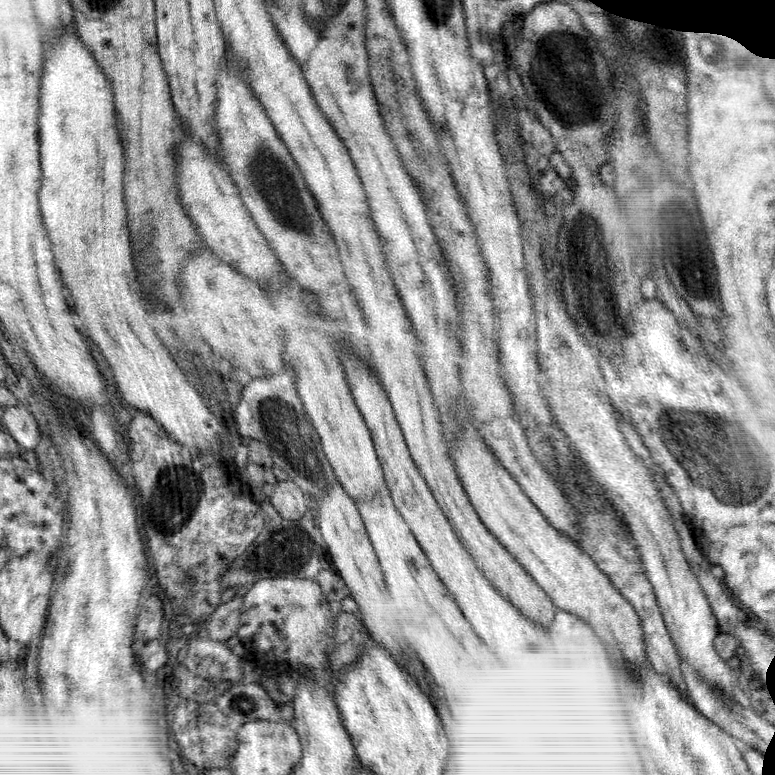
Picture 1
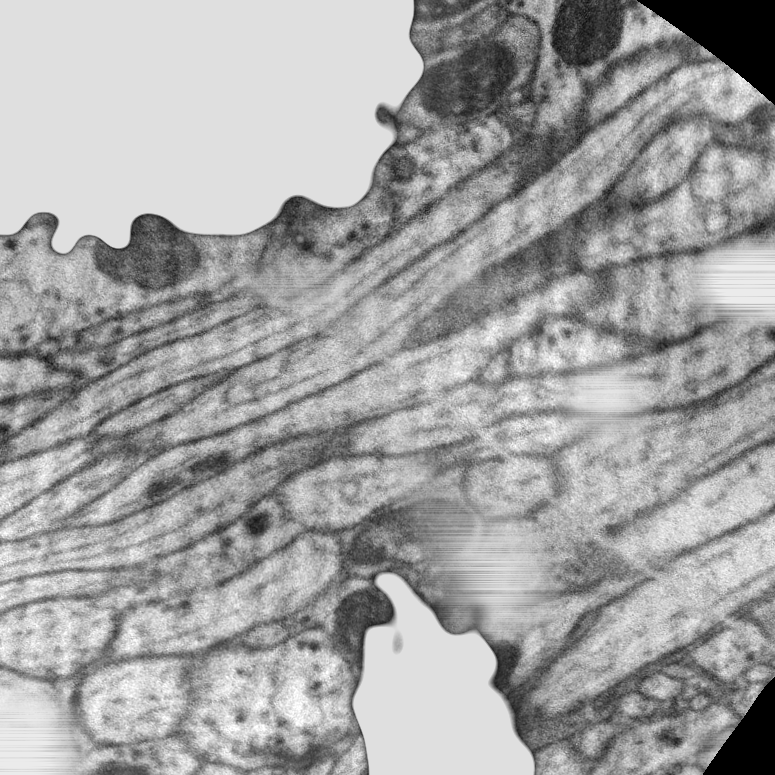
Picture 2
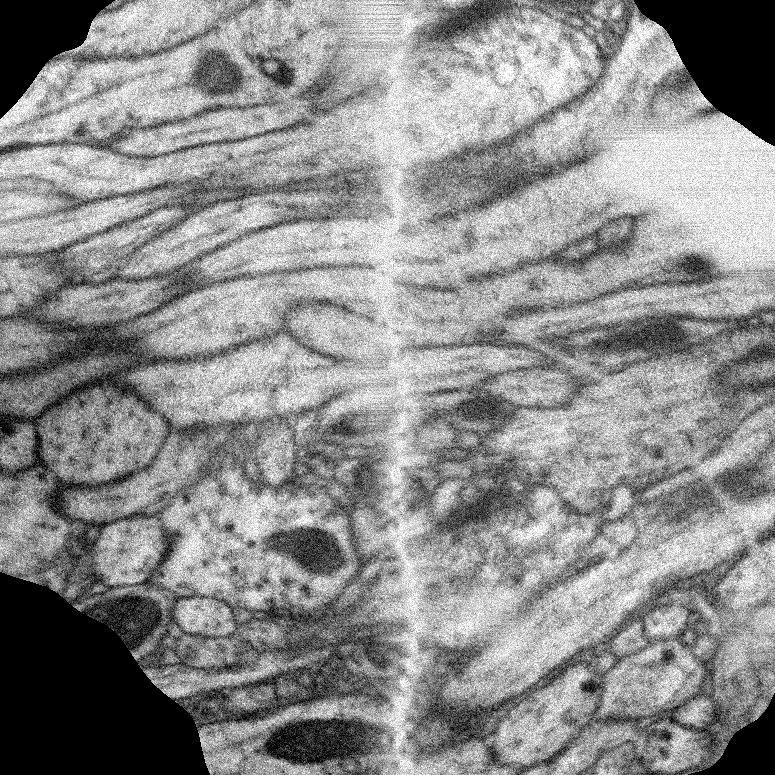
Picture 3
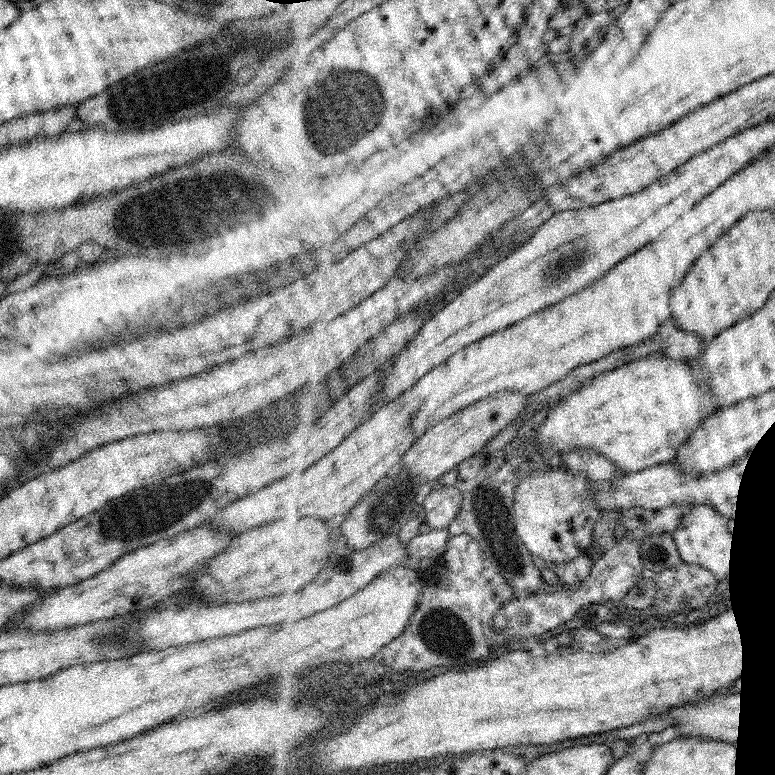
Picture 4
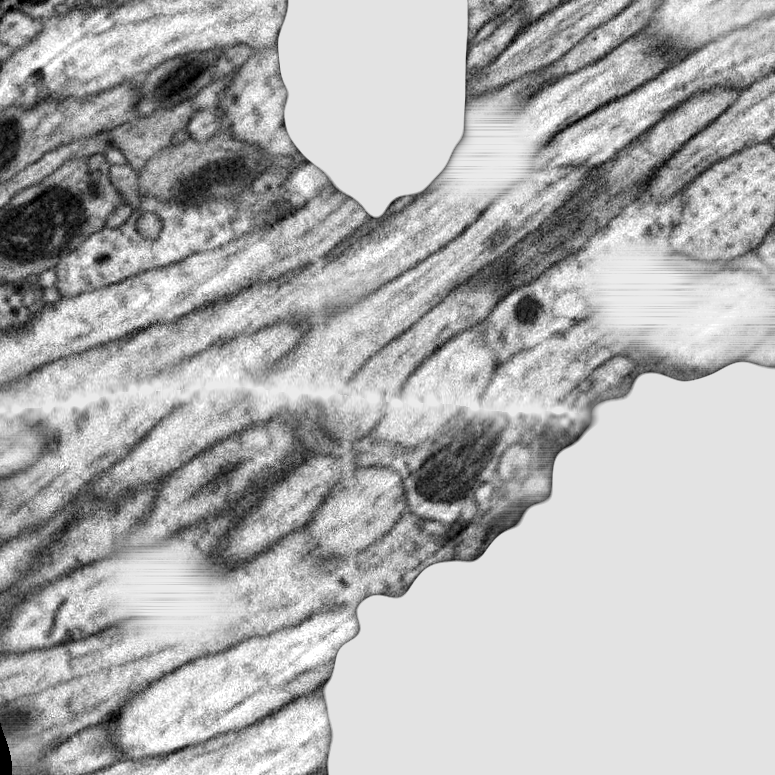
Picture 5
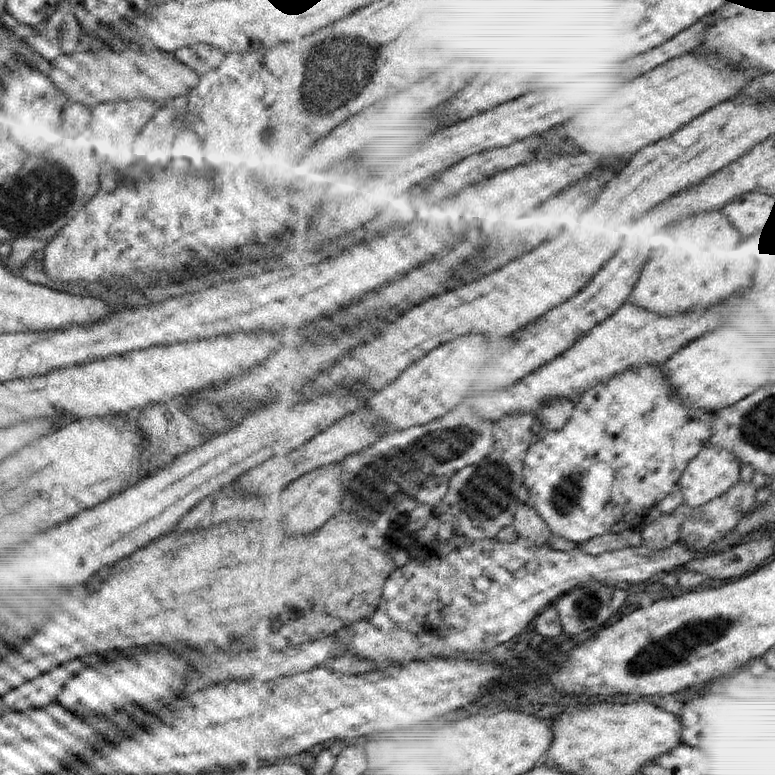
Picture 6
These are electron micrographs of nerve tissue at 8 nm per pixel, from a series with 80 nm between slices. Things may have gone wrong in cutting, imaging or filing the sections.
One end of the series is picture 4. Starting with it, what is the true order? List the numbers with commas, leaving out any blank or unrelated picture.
4, 1, 5, 2, 6, 3

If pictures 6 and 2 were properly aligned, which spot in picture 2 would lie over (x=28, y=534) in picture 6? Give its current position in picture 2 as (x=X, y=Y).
(x=707, y=328)

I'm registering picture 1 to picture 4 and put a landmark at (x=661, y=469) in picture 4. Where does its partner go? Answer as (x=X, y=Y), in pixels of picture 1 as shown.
(x=340, y=720)

